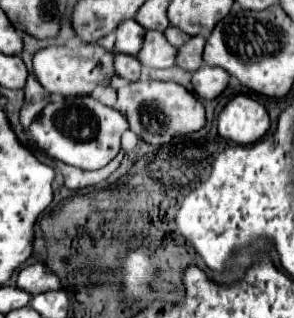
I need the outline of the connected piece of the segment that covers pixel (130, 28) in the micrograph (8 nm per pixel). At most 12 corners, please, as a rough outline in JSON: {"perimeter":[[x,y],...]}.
{"perimeter":[[134,19],[116,27],[116,51],[136,55],[146,29]]}

